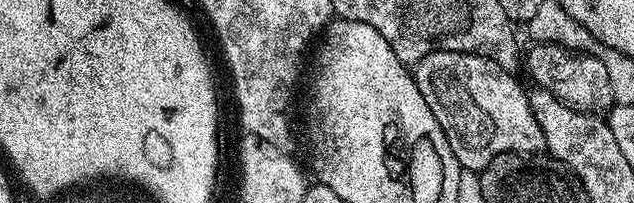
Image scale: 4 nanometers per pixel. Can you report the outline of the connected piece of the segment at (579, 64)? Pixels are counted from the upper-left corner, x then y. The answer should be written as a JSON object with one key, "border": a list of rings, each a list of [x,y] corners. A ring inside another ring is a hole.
{"border":[[[534,43],[531,48],[524,55],[524,71],[526,67],[537,86],[551,91],[559,101],[578,111],[606,113],[615,106],[612,81],[608,81],[608,69],[604,69],[604,61],[596,61],[596,57],[569,51],[555,43]]]}

